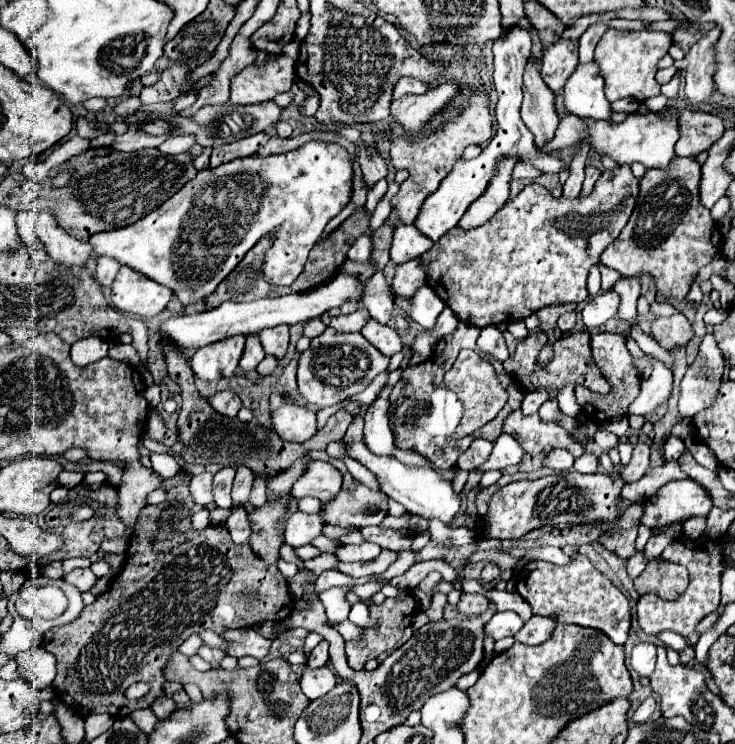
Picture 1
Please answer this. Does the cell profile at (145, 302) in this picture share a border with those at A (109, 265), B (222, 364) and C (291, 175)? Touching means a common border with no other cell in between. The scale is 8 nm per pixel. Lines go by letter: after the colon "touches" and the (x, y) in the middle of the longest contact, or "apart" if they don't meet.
A: touches (116, 276)
B: apart
C: touches (149, 277)

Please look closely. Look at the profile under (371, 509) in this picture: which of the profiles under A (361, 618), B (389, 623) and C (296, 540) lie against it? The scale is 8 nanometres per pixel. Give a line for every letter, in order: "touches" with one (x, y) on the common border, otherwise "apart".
A: apart
B: apart
C: touches (322, 519)

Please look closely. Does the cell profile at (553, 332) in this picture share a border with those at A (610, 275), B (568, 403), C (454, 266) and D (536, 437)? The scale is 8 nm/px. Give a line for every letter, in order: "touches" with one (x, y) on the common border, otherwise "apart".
A: apart
B: apart
C: touches (558, 303)
D: apart

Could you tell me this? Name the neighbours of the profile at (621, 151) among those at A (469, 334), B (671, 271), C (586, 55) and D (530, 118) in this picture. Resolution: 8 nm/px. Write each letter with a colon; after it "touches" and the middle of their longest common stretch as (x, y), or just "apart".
A: apart
B: touches (662, 168)
C: apart
D: touches (554, 134)

